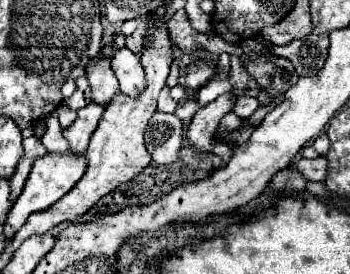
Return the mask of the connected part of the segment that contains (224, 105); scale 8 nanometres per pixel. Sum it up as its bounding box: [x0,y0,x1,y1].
[186,93,237,167]

